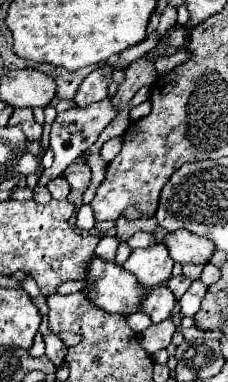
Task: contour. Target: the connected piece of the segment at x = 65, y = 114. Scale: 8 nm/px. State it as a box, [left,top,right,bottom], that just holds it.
[37,99,115,187]

